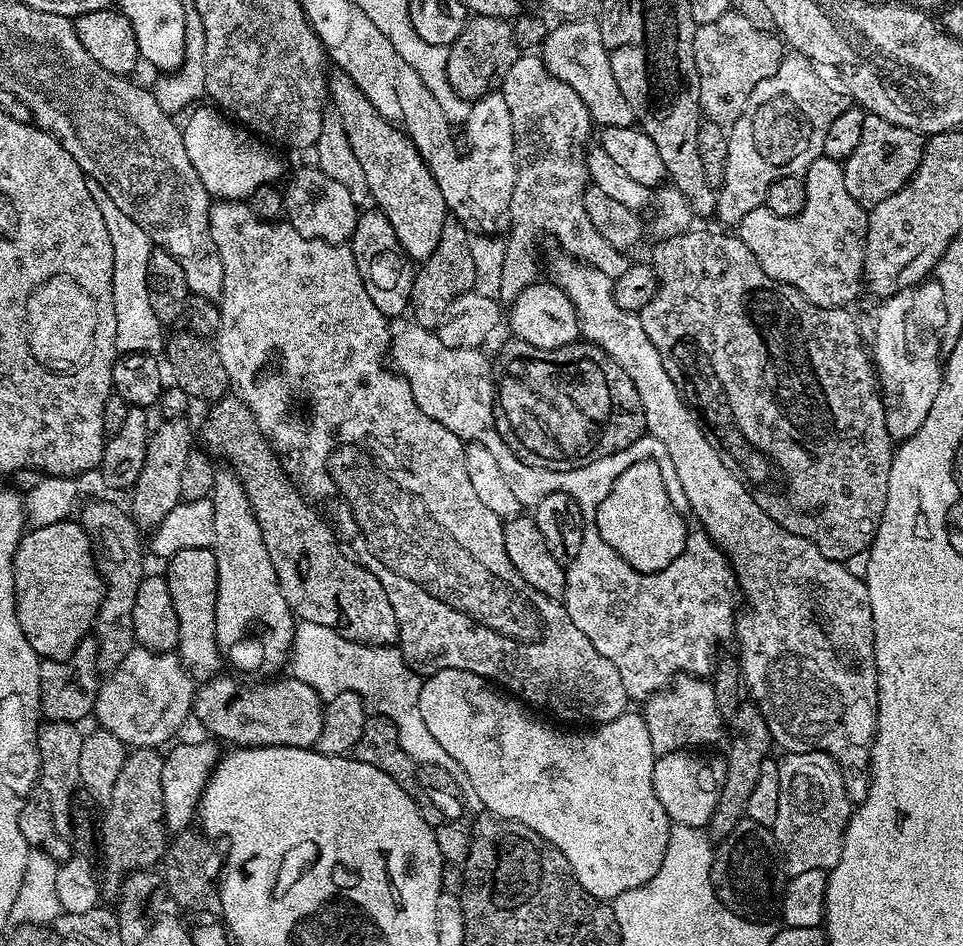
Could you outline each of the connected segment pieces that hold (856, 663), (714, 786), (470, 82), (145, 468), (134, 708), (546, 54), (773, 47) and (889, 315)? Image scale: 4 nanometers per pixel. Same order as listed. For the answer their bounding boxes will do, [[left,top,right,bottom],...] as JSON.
[[551,254,878,805],[654,750,725,828],[446,15,522,102],[130,418,194,530],[94,646,197,749],[542,18,634,129],[694,10,786,126],[870,278,947,438]]

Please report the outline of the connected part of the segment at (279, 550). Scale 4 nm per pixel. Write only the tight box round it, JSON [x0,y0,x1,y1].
[204,394,400,645]

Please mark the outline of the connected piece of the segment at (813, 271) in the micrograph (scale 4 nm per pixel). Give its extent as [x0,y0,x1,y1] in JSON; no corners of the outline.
[738,154,868,308]

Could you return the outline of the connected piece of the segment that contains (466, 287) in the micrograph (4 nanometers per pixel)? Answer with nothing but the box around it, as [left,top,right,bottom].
[410,218,475,328]

